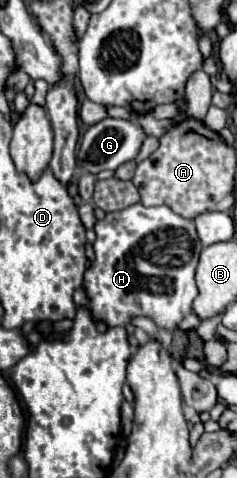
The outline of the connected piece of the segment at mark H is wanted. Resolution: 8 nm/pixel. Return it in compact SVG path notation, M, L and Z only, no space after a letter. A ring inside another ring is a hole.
M134 204L120 212L106 214L104 220L98 220L94 226L96 242L94 242L94 264L86 270L84 288L90 298L90 310L94 318L106 320L108 328L126 326L134 316L150 316L158 326L174 330L176 324L192 312L192 300L198 294L194 282L194 270L200 256L200 240L192 220L186 220L172 212L166 206L142 206Z

